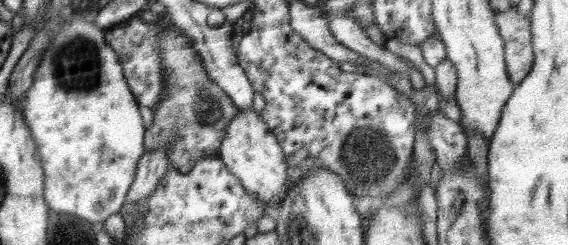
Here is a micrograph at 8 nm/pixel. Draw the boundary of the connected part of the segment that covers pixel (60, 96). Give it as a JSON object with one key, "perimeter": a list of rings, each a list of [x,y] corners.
{"perimeter":[[[83,20],[61,28],[44,51],[34,83],[25,93],[24,101],[24,119],[42,157],[43,196],[48,207],[54,211],[74,213],[92,223],[103,222],[123,207],[138,162],[145,152],[143,140],[147,131],[136,96],[124,78],[119,56],[105,43],[105,32]]]}

